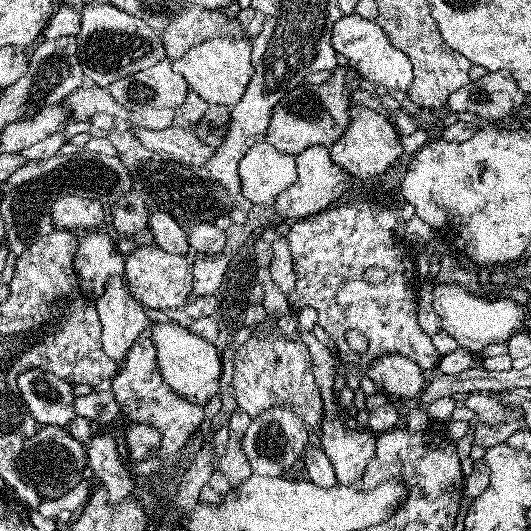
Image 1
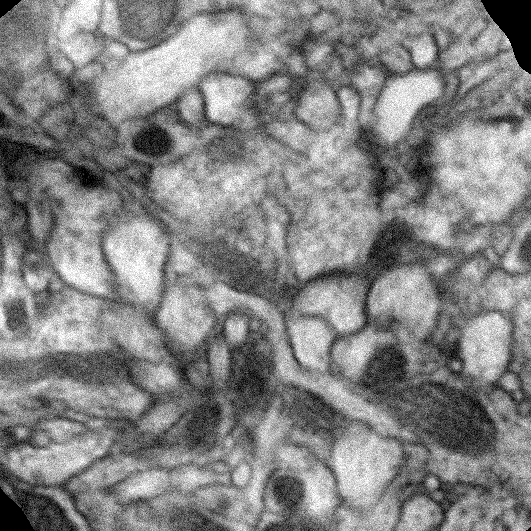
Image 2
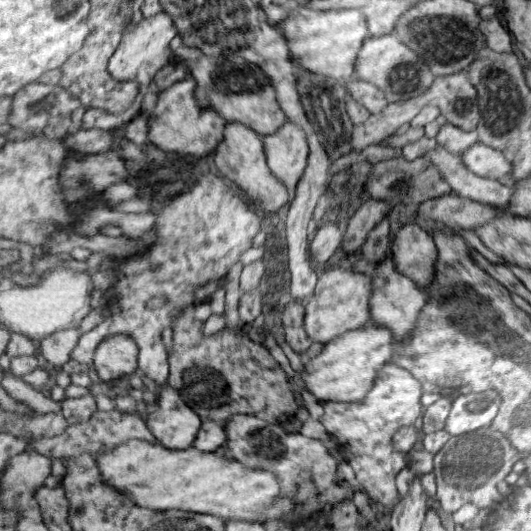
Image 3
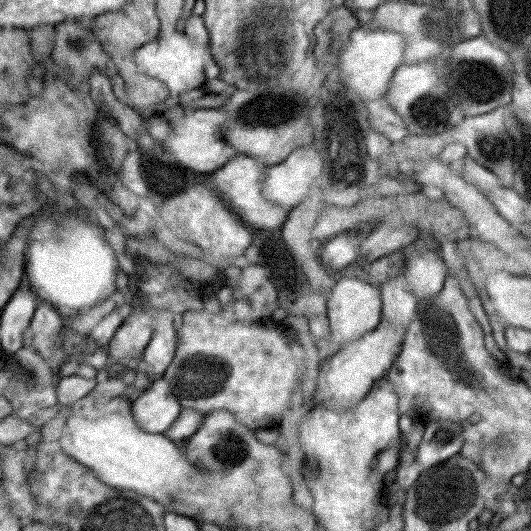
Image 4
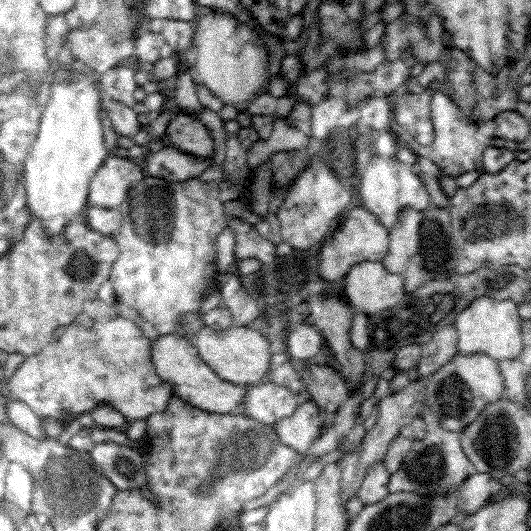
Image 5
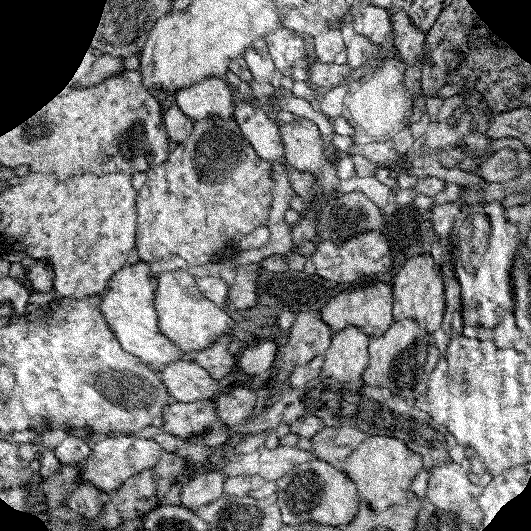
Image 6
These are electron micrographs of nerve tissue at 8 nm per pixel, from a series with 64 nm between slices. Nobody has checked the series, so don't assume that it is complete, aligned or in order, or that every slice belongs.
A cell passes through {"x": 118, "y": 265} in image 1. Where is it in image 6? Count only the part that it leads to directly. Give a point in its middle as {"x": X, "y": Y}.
{"x": 184, "y": 419}

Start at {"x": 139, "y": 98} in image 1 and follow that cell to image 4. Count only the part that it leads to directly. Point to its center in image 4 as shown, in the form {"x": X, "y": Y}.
{"x": 427, "y": 108}

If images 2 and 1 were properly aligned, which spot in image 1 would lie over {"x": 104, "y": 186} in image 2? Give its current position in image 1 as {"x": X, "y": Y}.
{"x": 206, "y": 421}

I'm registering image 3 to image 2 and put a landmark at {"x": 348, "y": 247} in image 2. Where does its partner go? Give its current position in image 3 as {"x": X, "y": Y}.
{"x": 211, "y": 209}

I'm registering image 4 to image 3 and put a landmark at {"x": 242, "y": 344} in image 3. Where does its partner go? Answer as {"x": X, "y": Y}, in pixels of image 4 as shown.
{"x": 256, "y": 336}

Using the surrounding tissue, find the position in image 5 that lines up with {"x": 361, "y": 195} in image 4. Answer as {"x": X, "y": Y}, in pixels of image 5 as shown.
{"x": 363, "y": 350}

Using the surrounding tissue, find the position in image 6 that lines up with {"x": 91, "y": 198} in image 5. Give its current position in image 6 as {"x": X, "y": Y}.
{"x": 180, "y": 92}

